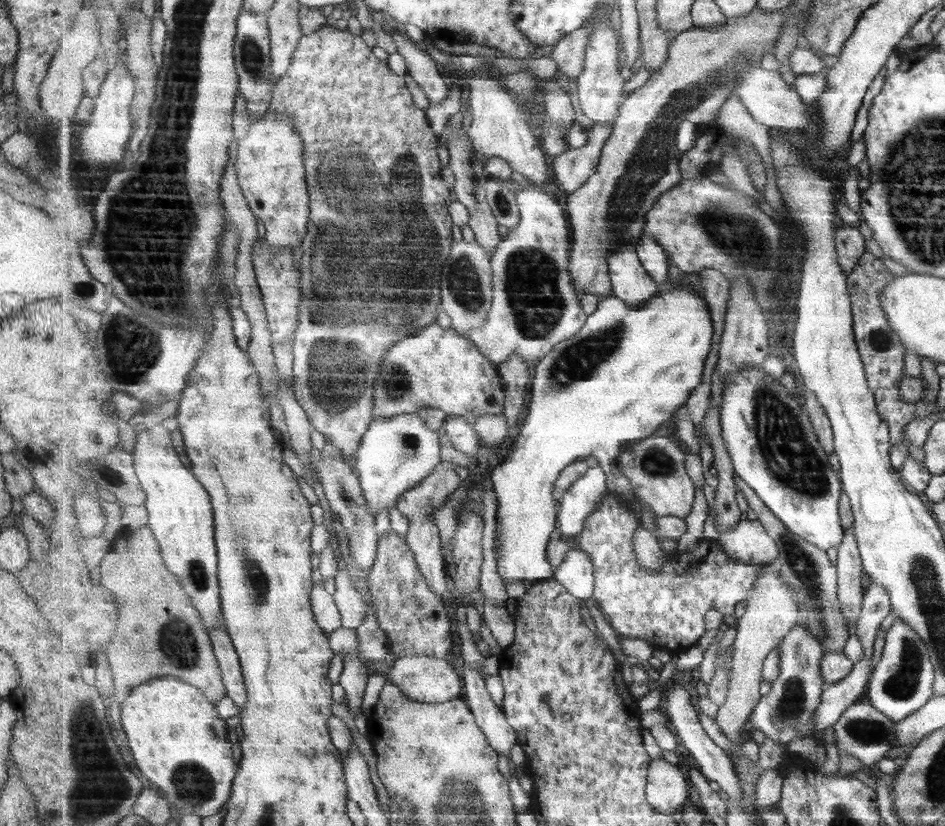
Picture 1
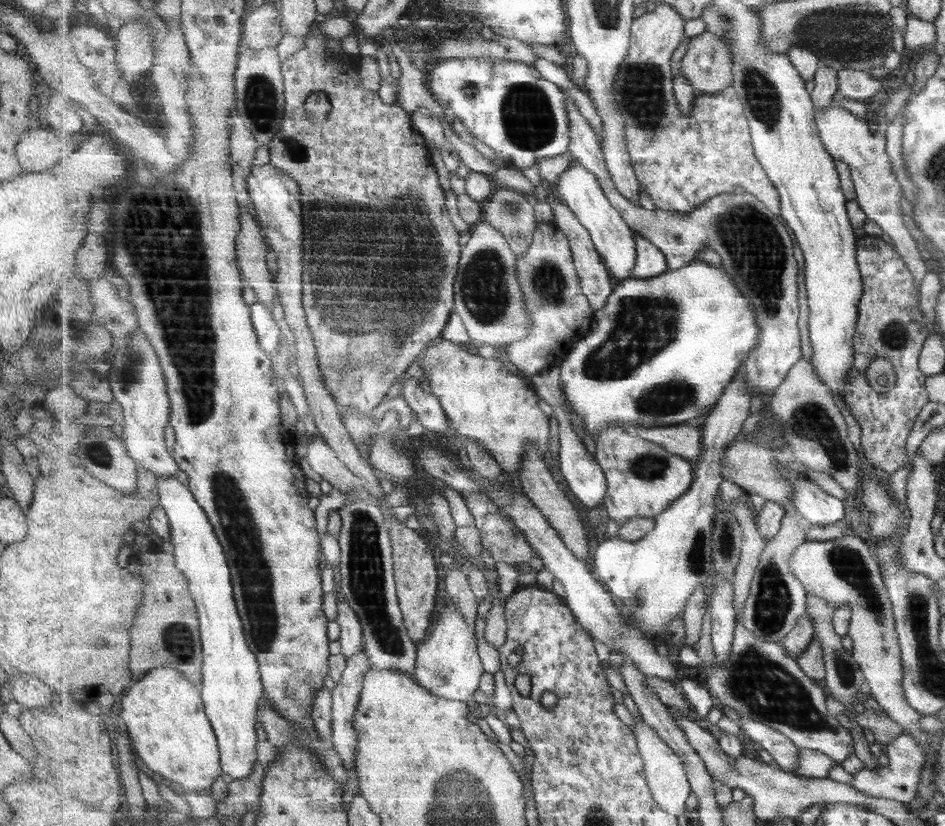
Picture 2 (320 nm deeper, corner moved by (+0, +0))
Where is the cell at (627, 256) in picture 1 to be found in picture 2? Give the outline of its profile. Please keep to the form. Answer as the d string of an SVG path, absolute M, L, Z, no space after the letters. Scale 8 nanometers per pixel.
M576 160L567 172L561 174L560 182L553 186L553 190L587 228L610 273L620 282L633 277L638 257L636 233L627 225L621 212L611 204L608 196L605 196L597 176Z

